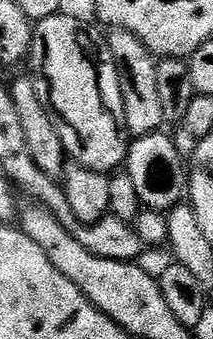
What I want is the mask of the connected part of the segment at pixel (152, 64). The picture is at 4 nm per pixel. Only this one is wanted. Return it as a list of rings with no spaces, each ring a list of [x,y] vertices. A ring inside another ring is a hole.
[[[110,27],[106,31],[108,52],[116,66],[118,81],[122,89],[122,105],[124,106],[124,130],[132,139],[140,139],[161,130],[165,126],[162,113],[162,100],[158,97],[157,60],[151,51],[130,33],[121,27]]]

